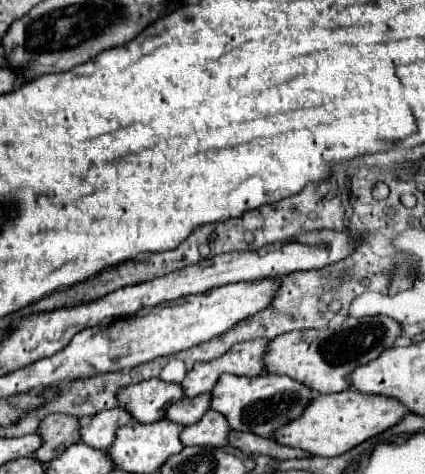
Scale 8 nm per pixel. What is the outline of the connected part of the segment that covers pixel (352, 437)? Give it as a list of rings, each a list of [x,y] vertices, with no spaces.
[[[354,389],[330,395],[314,395],[310,407],[306,407],[306,411],[298,419],[294,419],[294,423],[280,427],[272,439],[286,447],[302,449],[310,455],[336,457],[396,425],[406,413],[406,407],[402,407],[402,403],[396,403],[394,399],[380,395],[358,395],[358,391]]]

